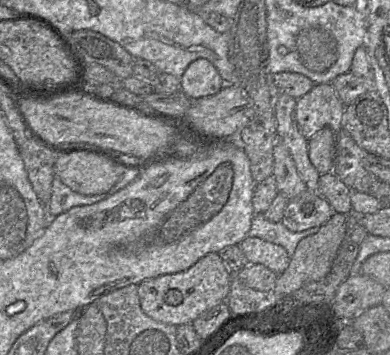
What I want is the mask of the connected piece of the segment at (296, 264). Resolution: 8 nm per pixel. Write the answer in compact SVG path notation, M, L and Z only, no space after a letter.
M333 213L331 218L319 227L317 233L303 238L296 246L286 270L278 275L273 291L278 296L287 296L306 284L323 279L331 270L340 245L346 233L347 215Z

